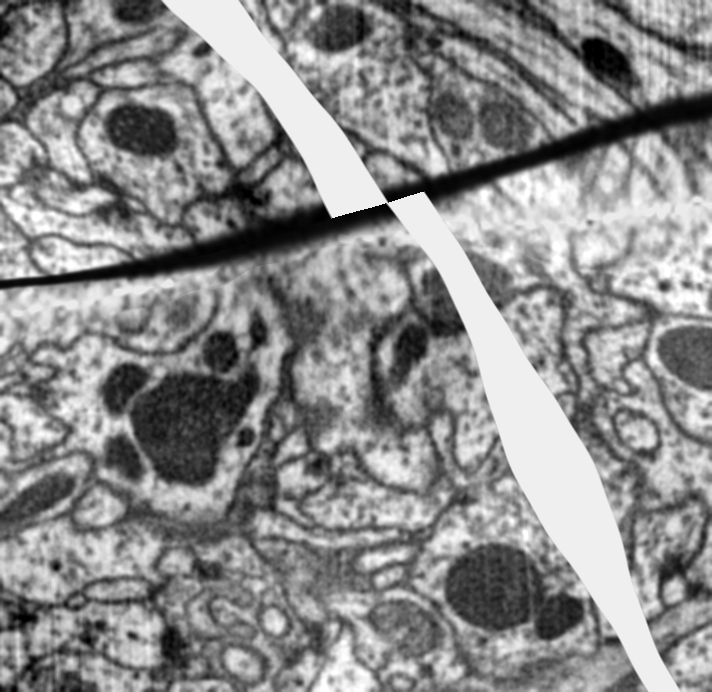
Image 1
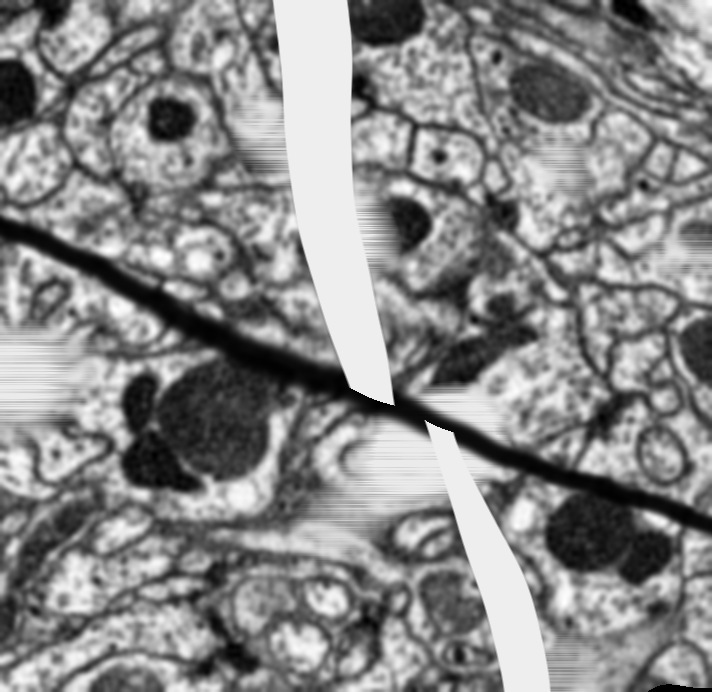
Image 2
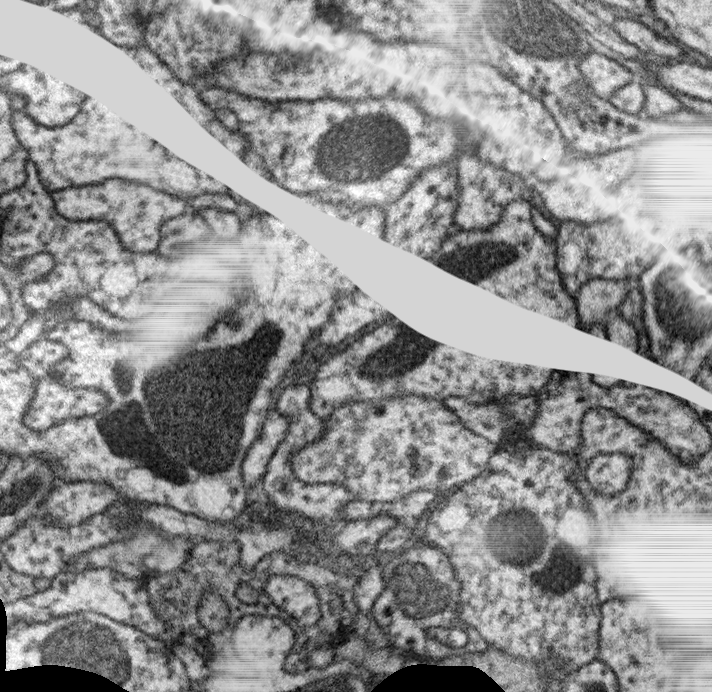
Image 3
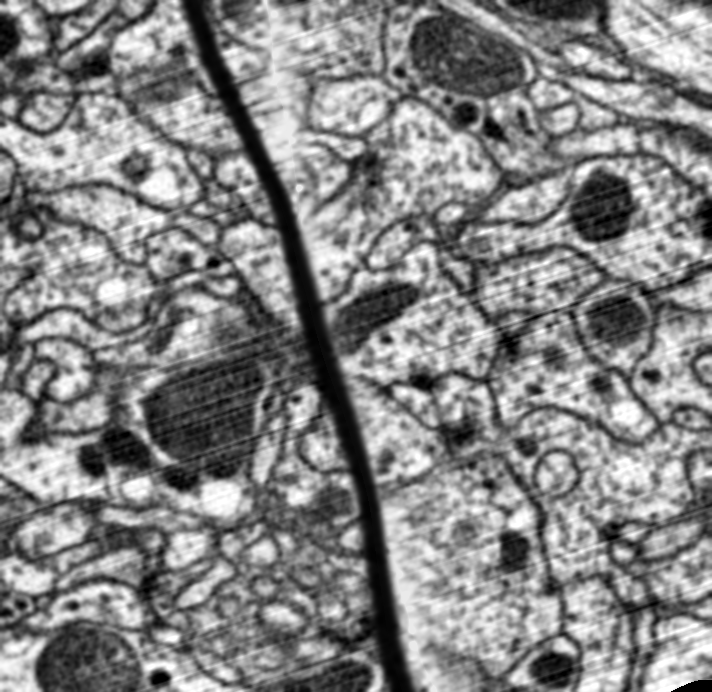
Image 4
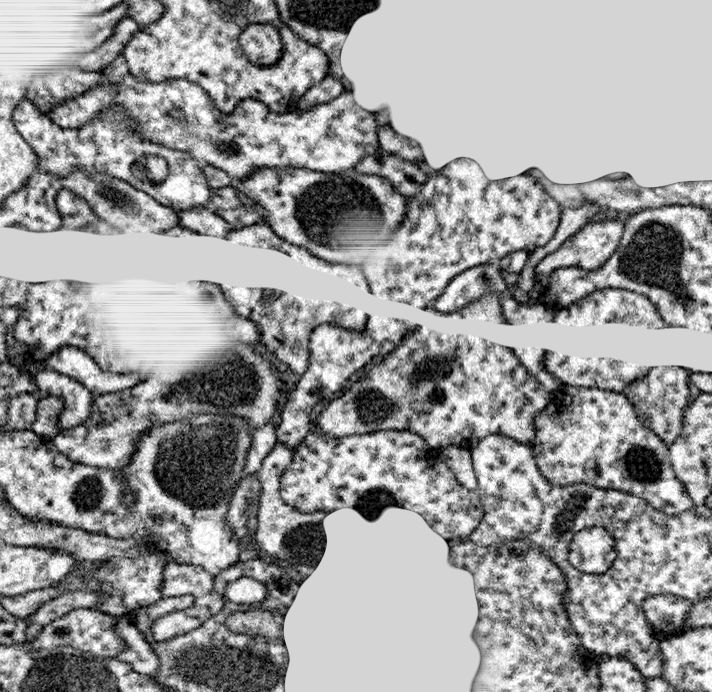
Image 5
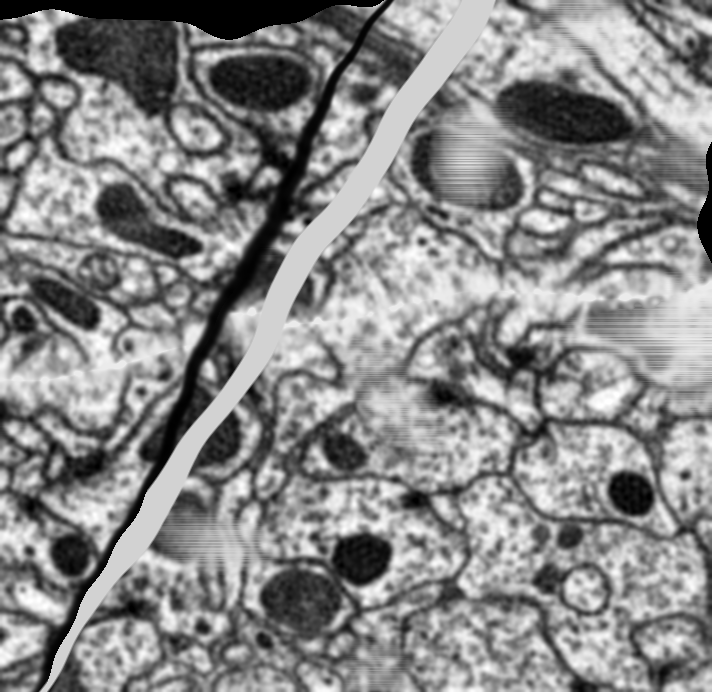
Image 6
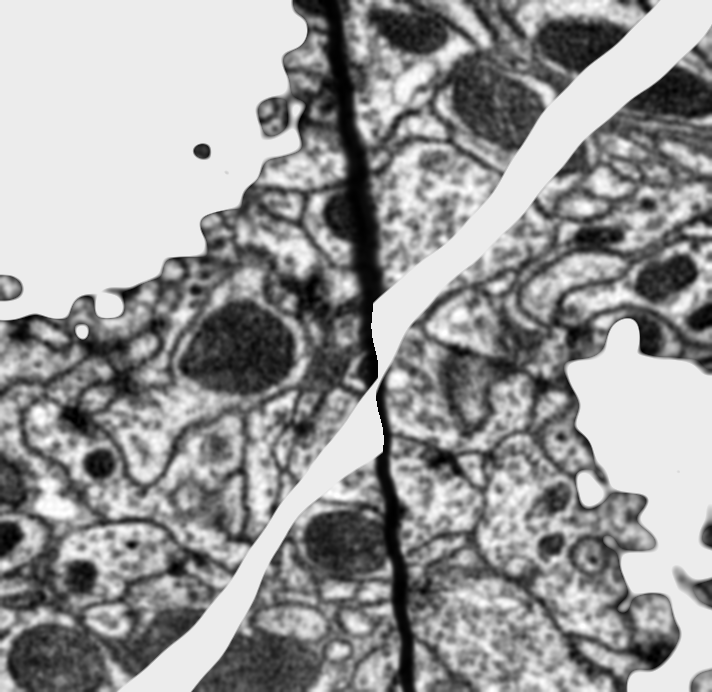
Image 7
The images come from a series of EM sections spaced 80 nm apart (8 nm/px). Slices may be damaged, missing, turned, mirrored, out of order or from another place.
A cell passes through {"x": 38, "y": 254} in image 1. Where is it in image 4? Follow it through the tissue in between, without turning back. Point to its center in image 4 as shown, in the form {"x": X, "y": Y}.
{"x": 128, "y": 223}

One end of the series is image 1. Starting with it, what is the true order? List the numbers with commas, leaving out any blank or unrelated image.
1, 2, 3, 4, 5, 6, 7

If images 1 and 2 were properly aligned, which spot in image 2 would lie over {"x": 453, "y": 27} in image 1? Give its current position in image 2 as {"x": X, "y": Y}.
{"x": 488, "y": 11}

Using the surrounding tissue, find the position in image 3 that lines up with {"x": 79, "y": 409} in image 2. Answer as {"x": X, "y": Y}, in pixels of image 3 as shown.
{"x": 69, "y": 366}

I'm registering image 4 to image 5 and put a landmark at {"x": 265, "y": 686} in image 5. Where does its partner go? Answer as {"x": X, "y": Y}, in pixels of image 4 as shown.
{"x": 286, "y": 652}

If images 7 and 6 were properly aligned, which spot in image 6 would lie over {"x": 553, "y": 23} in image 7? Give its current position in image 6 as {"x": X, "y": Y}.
{"x": 521, "y": 91}

